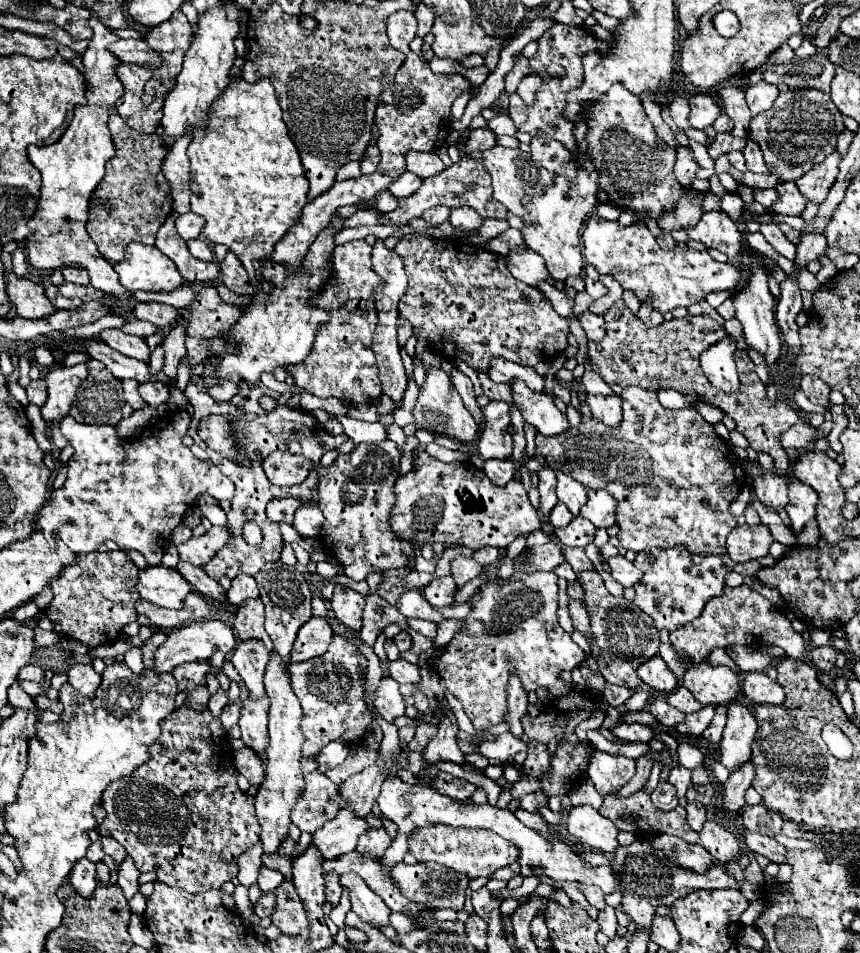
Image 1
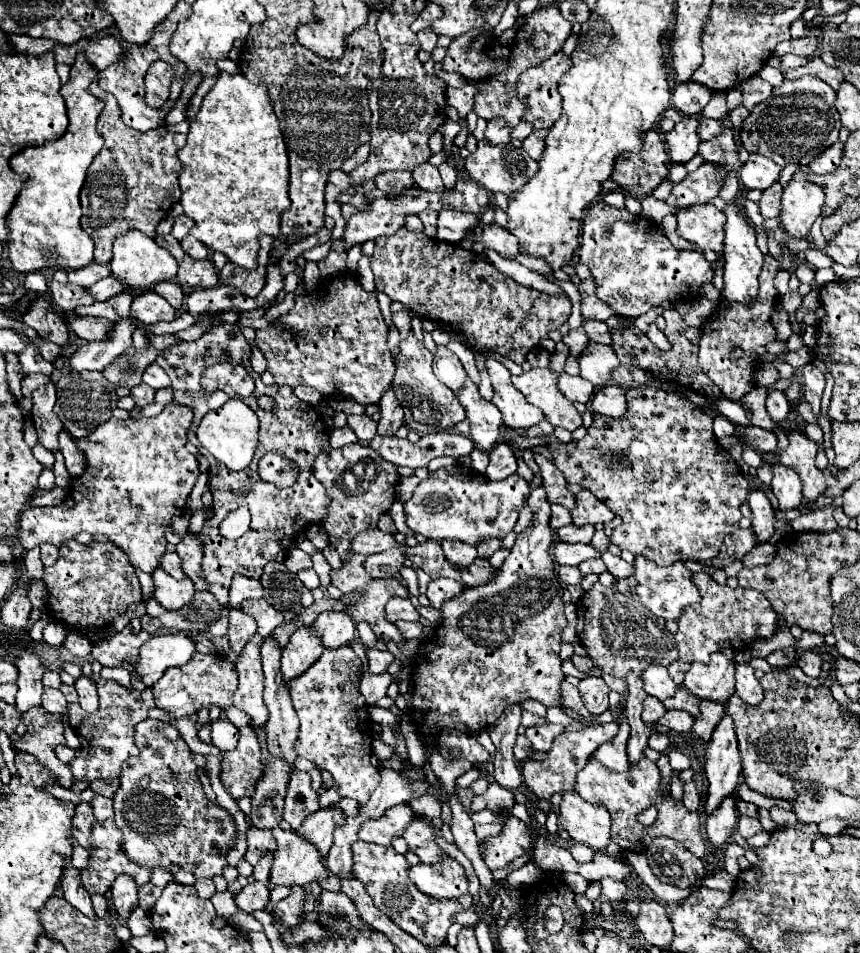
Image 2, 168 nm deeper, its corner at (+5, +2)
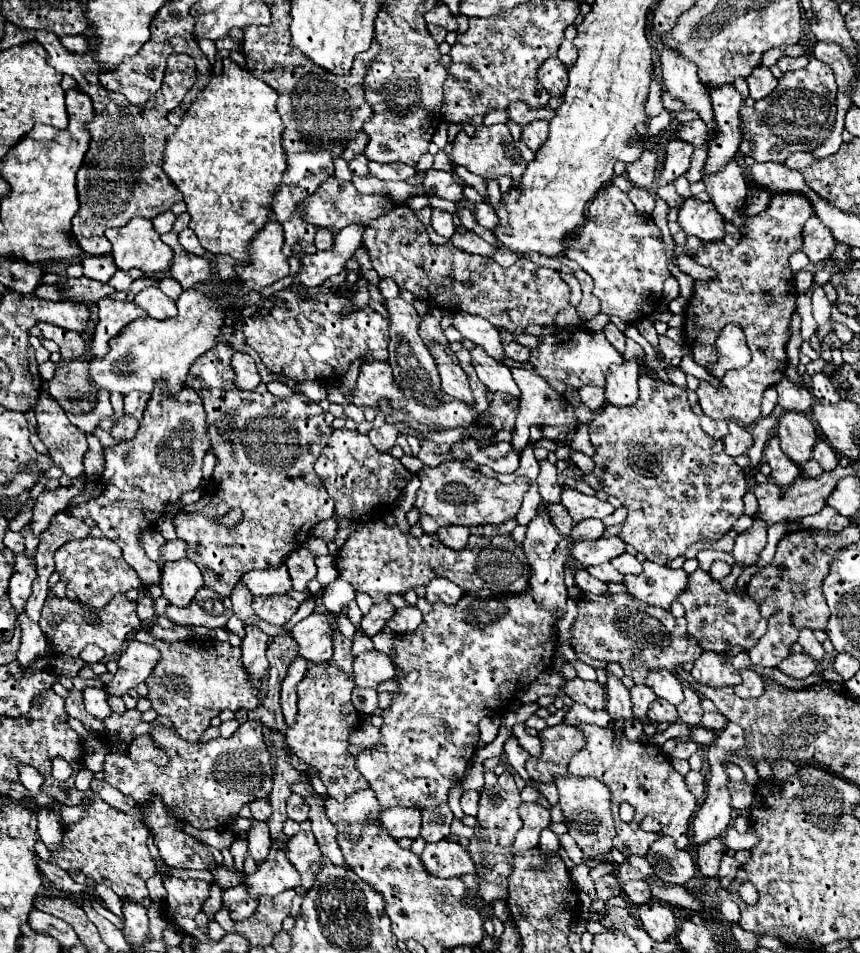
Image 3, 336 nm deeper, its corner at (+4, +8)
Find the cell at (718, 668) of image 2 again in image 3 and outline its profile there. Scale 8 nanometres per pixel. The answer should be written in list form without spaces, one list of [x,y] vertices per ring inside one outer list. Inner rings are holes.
[[[703,652],[695,660],[691,676],[703,686],[735,686],[741,682],[739,672],[733,668],[727,656],[715,652]]]

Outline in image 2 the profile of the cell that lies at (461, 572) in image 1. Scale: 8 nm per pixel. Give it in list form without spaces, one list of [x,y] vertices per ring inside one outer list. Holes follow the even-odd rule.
[[[442,542],[444,554],[456,566],[470,566],[474,562],[476,546],[464,546],[464,542]]]

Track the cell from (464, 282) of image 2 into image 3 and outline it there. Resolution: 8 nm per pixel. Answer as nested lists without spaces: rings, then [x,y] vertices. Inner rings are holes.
[[[397,204],[385,216],[379,216],[377,220],[373,220],[363,232],[363,246],[367,248],[371,264],[377,270],[377,274],[381,278],[393,278],[401,290],[413,292],[415,298],[425,300],[429,306],[449,310],[449,312],[459,310],[459,312],[467,312],[467,314],[477,314],[477,316],[483,316],[485,320],[489,320],[501,334],[505,354],[517,362],[527,362],[531,356],[531,350],[527,350],[525,346],[521,346],[513,338],[523,334],[529,324],[539,324],[539,326],[555,324],[555,316],[569,306],[571,290],[561,280],[557,270],[541,268],[527,258],[517,260],[509,268],[501,268],[493,258],[463,252],[463,250],[455,248],[453,244],[437,246],[437,244],[429,242],[429,234],[425,230],[425,226],[407,206]]]

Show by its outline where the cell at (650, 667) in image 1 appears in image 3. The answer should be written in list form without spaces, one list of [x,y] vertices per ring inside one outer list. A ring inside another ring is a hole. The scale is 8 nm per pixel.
[[[651,668],[645,684],[657,694],[657,698],[663,698],[663,700],[671,702],[673,706],[681,704],[681,700],[683,700],[683,686],[675,678],[675,674],[669,670]]]

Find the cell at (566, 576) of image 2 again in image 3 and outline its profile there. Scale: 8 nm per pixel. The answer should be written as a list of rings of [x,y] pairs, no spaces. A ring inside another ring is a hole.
[[[579,568],[573,572],[573,578],[575,578],[575,584],[583,590],[583,592],[593,592],[593,594],[599,594],[599,592],[607,592],[607,586],[605,582],[593,578],[585,568]]]

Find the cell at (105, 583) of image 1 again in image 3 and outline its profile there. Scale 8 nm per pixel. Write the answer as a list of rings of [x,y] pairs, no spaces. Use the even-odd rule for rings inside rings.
[[[87,536],[83,540],[71,540],[63,544],[55,552],[55,572],[61,576],[63,582],[67,582],[69,590],[79,590],[85,596],[81,600],[83,604],[89,604],[95,610],[105,608],[119,592],[141,588],[141,578],[133,572],[133,568],[129,568],[129,564],[125,564],[121,548],[117,548],[117,544],[113,544],[113,540],[109,538]]]

